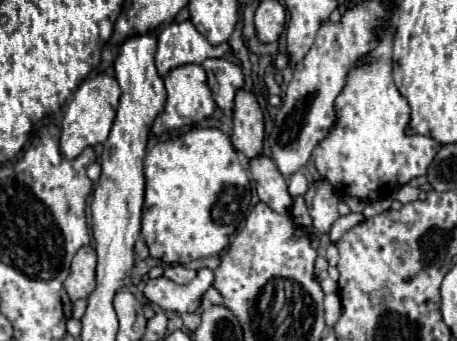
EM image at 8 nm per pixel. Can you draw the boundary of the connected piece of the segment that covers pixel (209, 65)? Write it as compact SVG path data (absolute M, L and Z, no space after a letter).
M209 58L201 66L207 72L207 82L211 86L217 106L221 108L221 112L225 116L231 118L233 116L231 114L233 112L233 98L235 98L237 90L241 90L245 86L243 70L225 58Z

